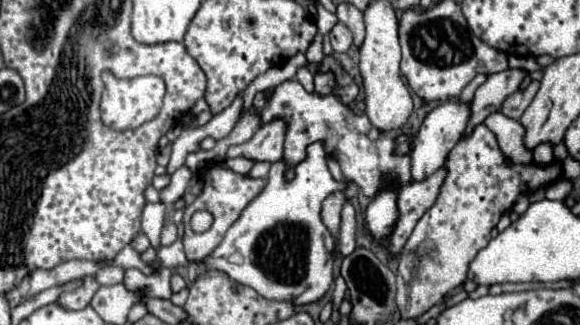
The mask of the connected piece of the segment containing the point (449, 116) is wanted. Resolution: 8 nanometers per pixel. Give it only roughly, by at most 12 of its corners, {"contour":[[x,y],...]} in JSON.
{"contour":[[451,97],[429,111],[413,139],[411,175],[443,167],[471,105]]}

